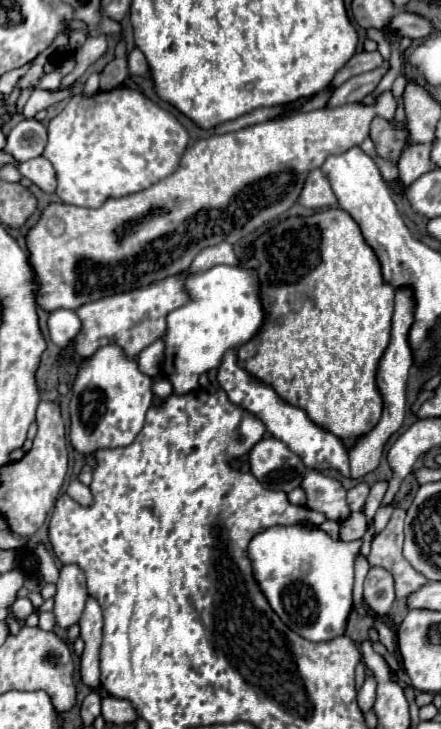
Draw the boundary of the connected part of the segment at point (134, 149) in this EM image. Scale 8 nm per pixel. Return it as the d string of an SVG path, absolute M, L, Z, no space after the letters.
M117 87L93 97L71 97L65 109L49 121L47 129L49 141L43 157L49 159L57 171L59 185L55 193L61 197L63 203L79 207L101 207L107 199L119 199L143 191L153 183L165 179L167 175L177 171L181 155L189 143L187 129L169 111L161 109L151 99L129 87Z

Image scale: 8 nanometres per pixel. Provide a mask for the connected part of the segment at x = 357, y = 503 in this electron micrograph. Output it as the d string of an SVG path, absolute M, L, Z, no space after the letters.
M359 481L355 487L347 489L347 503L351 511L361 511L365 507L367 495L369 495L369 485L365 481Z

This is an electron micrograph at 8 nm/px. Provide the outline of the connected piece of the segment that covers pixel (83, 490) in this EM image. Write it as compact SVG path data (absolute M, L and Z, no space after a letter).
M77 479L69 483L69 487L67 487L67 495L69 495L71 499L75 499L77 503L81 503L81 505L89 505L89 503L93 501L89 487L83 485L83 483L77 481Z

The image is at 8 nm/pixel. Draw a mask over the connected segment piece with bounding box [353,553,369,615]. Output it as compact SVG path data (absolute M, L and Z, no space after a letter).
M359 553L357 557L355 557L357 561L355 561L355 593L353 593L353 599L355 599L355 609L361 613L361 615L365 615L367 611L365 611L365 607L363 607L363 579L365 579L365 575L367 575L367 571L369 571L369 563L367 563L367 559Z

